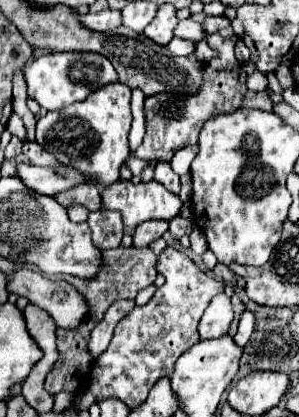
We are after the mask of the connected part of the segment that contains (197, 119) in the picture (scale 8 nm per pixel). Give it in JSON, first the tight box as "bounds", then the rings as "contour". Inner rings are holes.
{"bounds":[136,34,246,164],"contour":[[[220,34],[208,36],[208,46],[220,54],[202,66],[202,84],[196,94],[190,96],[174,96],[174,94],[154,94],[144,100],[144,116],[146,116],[146,136],[138,146],[136,156],[150,164],[160,160],[172,160],[174,152],[184,146],[194,146],[198,142],[198,134],[202,124],[216,114],[232,112],[242,106],[242,98],[246,94],[246,72],[244,66],[234,56],[234,38],[222,38]]]}

